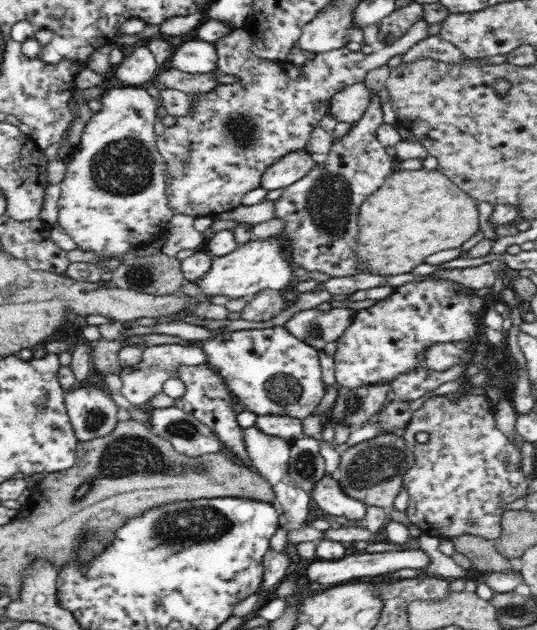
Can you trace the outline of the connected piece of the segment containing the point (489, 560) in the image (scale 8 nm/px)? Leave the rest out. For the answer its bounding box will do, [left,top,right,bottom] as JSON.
[440,533,513,572]

